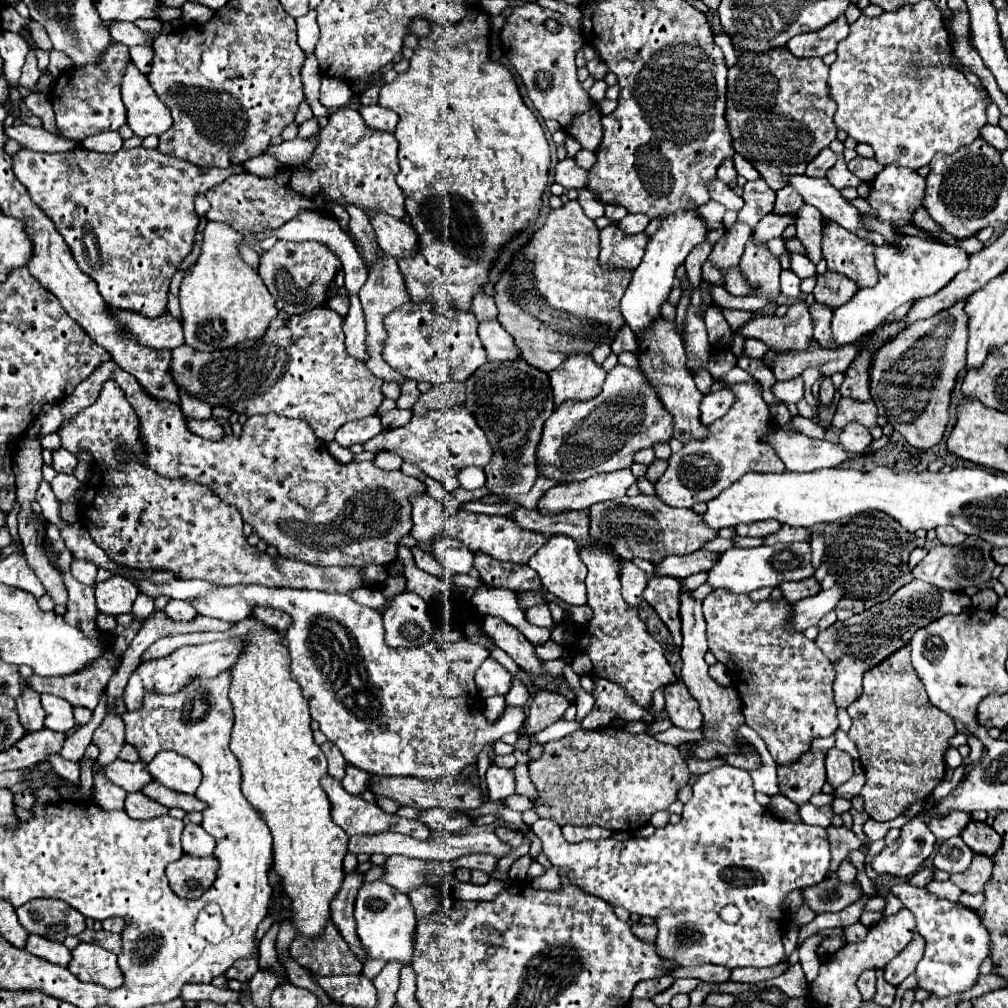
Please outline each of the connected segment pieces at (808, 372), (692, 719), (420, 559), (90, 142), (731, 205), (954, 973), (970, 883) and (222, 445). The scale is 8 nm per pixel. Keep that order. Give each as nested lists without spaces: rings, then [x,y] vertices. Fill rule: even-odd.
[[[805,369],[803,373],[801,373],[801,377],[803,377],[803,381],[805,381],[805,399],[807,399],[807,403],[817,411],[819,407],[815,405],[815,399],[813,399],[813,395],[811,395],[811,385],[819,379],[819,371],[817,369]]]
[[[677,681],[665,687],[665,709],[671,717],[671,723],[681,729],[699,729],[703,725],[703,715],[699,711],[697,699],[693,699],[687,691],[687,687]]]
[[[411,547],[411,551],[413,551],[413,561],[415,561],[415,565],[419,567],[419,569],[423,569],[425,573],[433,573],[433,575],[437,575],[437,577],[441,577],[441,575],[447,575],[447,571],[443,569],[443,567],[439,567],[439,563],[435,563],[433,561],[433,557],[427,553],[427,551],[423,551],[421,547]]]
[[[109,131],[109,133],[99,133],[93,137],[87,137],[83,141],[83,145],[87,149],[95,149],[95,151],[103,151],[103,153],[117,153],[123,145],[123,139],[117,131]]]
[[[721,179],[709,181],[709,197],[713,201],[723,203],[727,209],[733,209],[733,211],[739,211],[743,207],[743,199],[739,195],[735,195],[733,189],[729,185],[725,185]]]
[[[907,881],[893,885],[891,893],[897,895],[903,901],[903,905],[915,915],[917,933],[925,939],[925,955],[915,971],[919,987],[939,997],[971,989],[979,975],[981,961],[989,957],[989,935],[985,927],[979,923],[977,915],[961,903],[941,899],[929,893],[927,889],[913,887]]]
[[[975,855],[973,863],[969,865],[969,869],[965,873],[959,875],[951,875],[951,881],[967,893],[983,893],[985,883],[991,877],[991,869],[993,869],[993,861],[985,859],[985,855]]]
[[[105,361],[93,375],[89,375],[83,383],[77,385],[77,389],[61,403],[61,413],[65,417],[71,417],[79,413],[81,409],[89,407],[101,393],[101,387],[105,381],[115,381],[123,393],[125,399],[137,409],[139,419],[141,419],[141,439],[145,447],[145,465],[159,475],[165,477],[183,477],[191,481],[199,481],[207,487],[211,487],[225,503],[235,505],[243,521],[253,525],[253,531],[267,541],[269,545],[279,549],[279,555],[295,561],[305,561],[305,563],[315,563],[315,565],[337,565],[337,567],[367,567],[369,563],[373,565],[389,565],[389,561],[397,559],[397,543],[401,537],[405,537],[411,531],[411,503],[409,495],[425,491],[423,483],[417,477],[409,477],[401,471],[383,471],[373,465],[373,461],[359,461],[359,463],[349,463],[349,465],[339,465],[329,453],[327,445],[321,443],[313,435],[313,431],[307,427],[303,419],[291,419],[291,417],[281,417],[275,413],[269,415],[255,415],[249,417],[241,425],[241,435],[225,435],[221,441],[209,441],[193,435],[185,427],[185,417],[179,407],[173,407],[173,403],[165,403],[159,399],[153,399],[145,395],[137,379],[129,373],[125,373],[117,363]],[[303,481],[313,481],[325,487],[325,501],[319,503],[317,507],[303,507],[299,503],[293,503],[289,499],[291,483],[303,483]]]

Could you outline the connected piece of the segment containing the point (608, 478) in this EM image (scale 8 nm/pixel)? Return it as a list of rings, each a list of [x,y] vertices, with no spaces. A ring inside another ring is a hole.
[[[631,469],[613,471],[609,475],[593,475],[581,483],[567,483],[551,487],[539,499],[541,513],[559,513],[573,509],[589,509],[595,503],[623,497],[625,491],[635,483]]]

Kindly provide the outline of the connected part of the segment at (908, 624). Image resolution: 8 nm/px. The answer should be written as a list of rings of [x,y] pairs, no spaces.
[[[913,579],[911,583],[903,585],[889,601],[877,603],[871,609],[853,615],[847,621],[837,621],[829,629],[821,631],[815,643],[829,657],[837,671],[837,679],[833,685],[837,707],[847,709],[853,701],[857,701],[861,695],[863,673],[885,661],[893,651],[905,647],[915,631],[927,627],[933,619],[939,619],[941,615],[959,615],[969,607],[971,599],[963,591],[943,591],[925,581]]]

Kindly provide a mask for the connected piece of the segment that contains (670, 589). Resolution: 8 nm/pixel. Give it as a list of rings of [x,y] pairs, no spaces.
[[[651,577],[643,599],[655,609],[655,613],[661,617],[661,621],[667,625],[673,643],[681,647],[681,619],[679,619],[679,595],[681,595],[681,583],[675,577]]]

